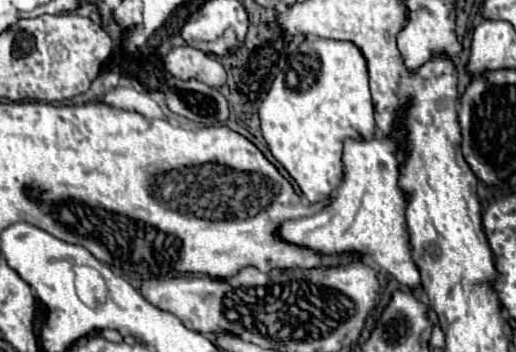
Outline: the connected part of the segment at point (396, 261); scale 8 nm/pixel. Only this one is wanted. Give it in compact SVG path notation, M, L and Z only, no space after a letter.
M404 130L394 132L388 138L374 140L346 140L344 144L344 180L332 196L332 204L322 212L288 220L280 226L278 234L292 244L312 248L320 254L334 252L358 252L366 262L374 262L388 270L400 284L410 288L420 284L418 268L412 262L406 232L406 196L398 188L398 164L406 154L400 148Z

